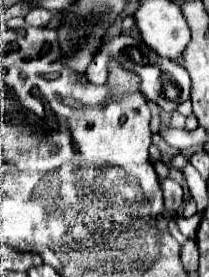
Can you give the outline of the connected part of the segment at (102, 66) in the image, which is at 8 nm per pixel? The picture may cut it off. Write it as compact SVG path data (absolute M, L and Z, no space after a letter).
M126 35L108 39L102 45L100 53L96 55L96 59L88 67L90 83L94 83L94 85L106 85L106 81L108 81L108 67L110 67L112 61L116 61L126 71L136 73L140 77L138 93L146 101L152 101L152 103L160 105L164 111L174 111L176 105L180 105L180 103L184 103L184 101L190 99L190 77L188 77L186 69L182 69L178 63L174 63L174 61L170 61L166 57L156 55L156 51L152 51L142 39L134 39L134 37L126 37Z

